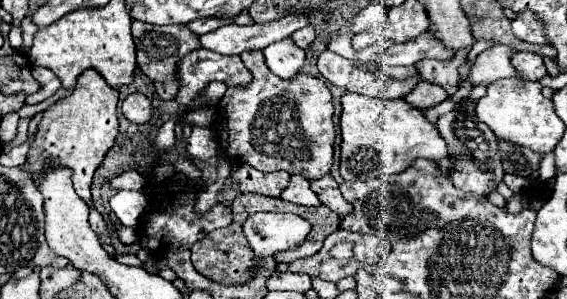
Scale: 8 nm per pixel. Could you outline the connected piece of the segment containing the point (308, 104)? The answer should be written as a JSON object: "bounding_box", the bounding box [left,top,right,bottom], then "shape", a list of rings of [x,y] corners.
{"bounding_box":[218,50,334,182],"shape":[[[246,50],[240,58],[254,80],[244,88],[228,88],[218,102],[218,136],[226,158],[232,162],[246,162],[260,172],[286,170],[288,174],[300,174],[310,182],[326,176],[332,168],[334,154],[334,106],[326,84],[304,72],[288,82],[278,78],[268,70],[260,50]]]}

